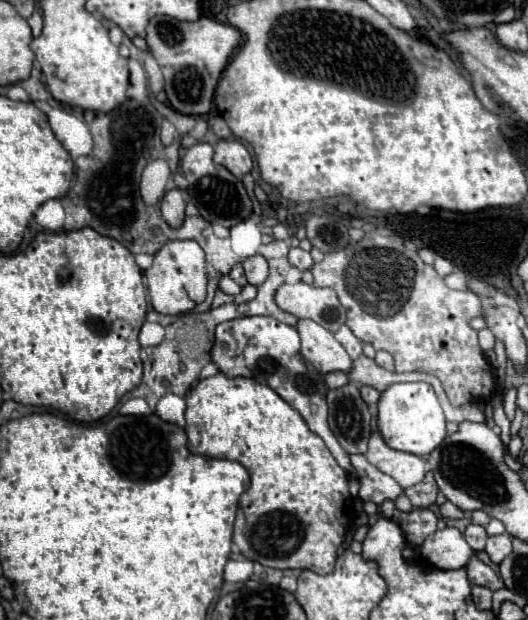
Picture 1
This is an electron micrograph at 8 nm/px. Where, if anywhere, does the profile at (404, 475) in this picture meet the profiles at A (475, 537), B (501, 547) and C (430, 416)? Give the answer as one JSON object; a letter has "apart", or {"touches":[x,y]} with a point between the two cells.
{"A":"apart","B":"apart","C":{"touches":[395,449]}}

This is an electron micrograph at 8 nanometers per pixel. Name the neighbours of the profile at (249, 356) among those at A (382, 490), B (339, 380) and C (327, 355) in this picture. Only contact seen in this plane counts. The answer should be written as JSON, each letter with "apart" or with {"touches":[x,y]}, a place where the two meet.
{"A":{"touches":[352,466]},"B":{"touches":[325,382]},"C":{"touches":[304,356]}}

